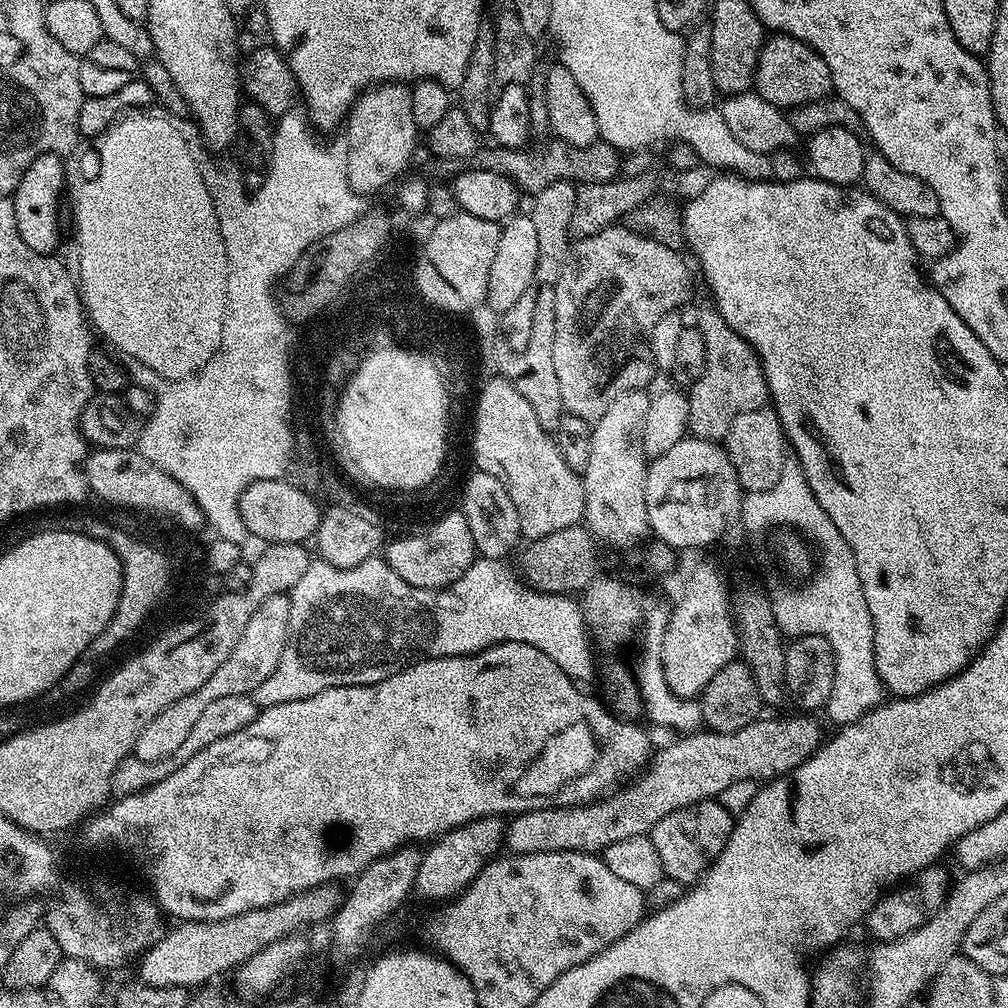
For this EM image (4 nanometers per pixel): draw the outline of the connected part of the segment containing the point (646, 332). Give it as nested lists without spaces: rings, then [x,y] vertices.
[[[625,226],[601,227],[590,238],[571,245],[554,298],[554,374],[558,374],[558,391],[562,393],[565,413],[594,422],[610,410],[614,398],[649,387],[652,375],[658,372],[652,361],[654,325],[662,314],[684,308],[692,292],[692,272],[680,254],[677,249]]]

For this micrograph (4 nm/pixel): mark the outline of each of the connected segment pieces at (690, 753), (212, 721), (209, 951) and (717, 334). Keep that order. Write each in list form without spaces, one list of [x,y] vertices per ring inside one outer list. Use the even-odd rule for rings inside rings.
[[[796,714],[800,716],[792,716],[789,720],[767,720],[761,718],[753,722],[750,726],[742,726],[742,730],[734,730],[733,732],[714,732],[711,730],[697,730],[691,734],[681,735],[676,738],[673,744],[668,744],[660,753],[653,755],[649,759],[646,767],[635,778],[629,779],[623,786],[617,787],[615,790],[609,791],[600,797],[599,800],[593,800],[591,804],[575,804],[569,808],[543,808],[542,810],[530,810],[529,812],[519,813],[507,821],[504,829],[504,844],[507,851],[512,854],[538,854],[539,852],[590,852],[593,854],[603,853],[606,846],[610,846],[614,842],[622,842],[626,838],[634,838],[635,836],[647,836],[651,833],[652,828],[658,822],[662,822],[662,818],[666,818],[666,814],[674,814],[674,810],[682,810],[688,808],[692,804],[697,804],[703,800],[717,799],[722,790],[726,786],[730,786],[732,782],[740,782],[742,779],[754,780],[757,782],[767,782],[777,778],[787,777],[802,762],[806,762],[816,752],[822,743],[822,735],[820,736],[820,724],[815,720],[812,714]]]
[[[229,694],[226,698],[217,698],[215,702],[210,702],[210,706],[206,706],[206,710],[202,710],[198,722],[194,722],[194,730],[190,730],[190,735],[182,741],[182,746],[178,746],[178,750],[174,750],[174,754],[170,754],[158,762],[142,762],[135,754],[122,761],[118,770],[114,770],[113,793],[117,797],[138,794],[142,790],[162,782],[162,778],[170,778],[170,774],[174,774],[174,770],[178,770],[178,766],[190,762],[190,758],[194,758],[194,754],[198,754],[200,750],[206,750],[206,746],[210,746],[213,742],[218,742],[218,738],[226,738],[238,730],[250,726],[250,722],[254,722],[257,711],[256,701],[251,695]]]
[[[336,882],[319,884],[274,906],[246,910],[242,914],[221,920],[185,920],[177,923],[177,928],[169,927],[164,937],[139,957],[139,979],[150,986],[189,990],[207,985],[211,976],[216,976],[219,972],[231,973],[260,950],[266,950],[266,946],[287,936],[303,933],[303,928],[308,928],[311,924],[331,921],[345,898],[345,893],[342,888],[340,892],[340,888],[341,885]]]
[[[714,306],[700,308],[699,330],[706,342],[706,370],[702,378],[690,386],[689,433],[703,440],[723,441],[728,434],[730,422],[746,410],[758,410],[769,403],[768,383],[756,357],[756,351],[738,333],[729,328],[722,314]]]

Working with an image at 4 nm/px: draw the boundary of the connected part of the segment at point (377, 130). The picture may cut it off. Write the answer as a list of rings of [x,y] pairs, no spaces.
[[[404,82],[377,84],[360,93],[346,117],[348,178],[353,190],[364,198],[370,197],[371,192],[382,191],[396,179],[399,181],[416,152],[418,129],[412,114],[411,93],[411,87]]]

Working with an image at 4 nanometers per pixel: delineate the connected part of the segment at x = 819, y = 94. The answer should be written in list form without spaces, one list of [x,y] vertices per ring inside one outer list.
[[[772,34],[765,39],[764,49],[760,51],[754,90],[775,108],[791,110],[800,108],[815,100],[823,100],[833,91],[830,66],[816,51],[793,36]]]

